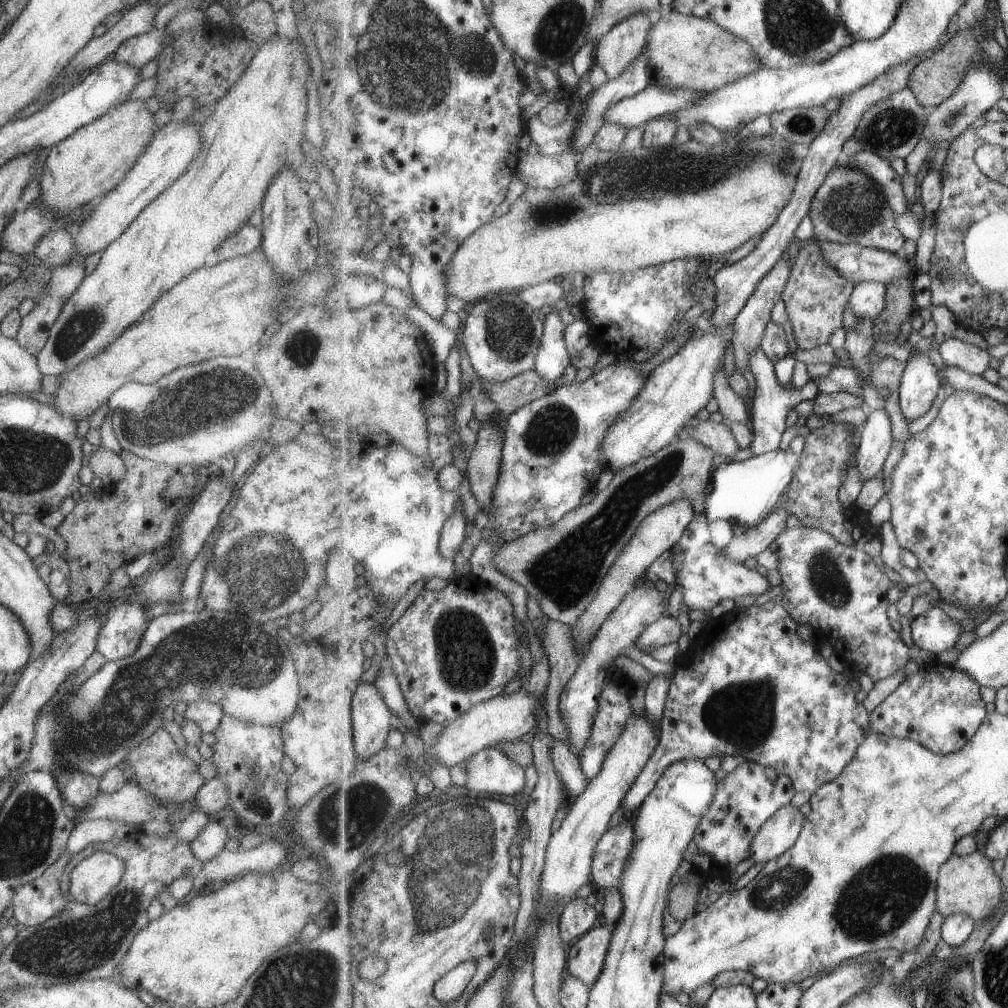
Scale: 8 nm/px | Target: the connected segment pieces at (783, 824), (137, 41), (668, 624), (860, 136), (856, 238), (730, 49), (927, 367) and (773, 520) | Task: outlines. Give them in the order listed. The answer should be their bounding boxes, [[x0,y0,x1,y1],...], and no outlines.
[[749,804,805,864],[113,29,170,68],[638,614,685,654],[854,87,927,162],[810,164,903,253],[646,9,765,93],[899,349,941,421],[723,505,792,563]]

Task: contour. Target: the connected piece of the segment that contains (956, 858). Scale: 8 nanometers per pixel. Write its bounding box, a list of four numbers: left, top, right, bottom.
[938,852,1002,922]

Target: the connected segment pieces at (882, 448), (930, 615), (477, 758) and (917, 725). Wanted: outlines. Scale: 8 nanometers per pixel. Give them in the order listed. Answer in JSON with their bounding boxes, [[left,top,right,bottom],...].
[[857,409,893,482],[910,606,964,655],[466,744,525,798],[872,662,987,753]]

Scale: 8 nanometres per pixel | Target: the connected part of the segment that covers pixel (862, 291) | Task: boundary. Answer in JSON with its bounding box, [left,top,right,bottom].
[850,282,887,319]

